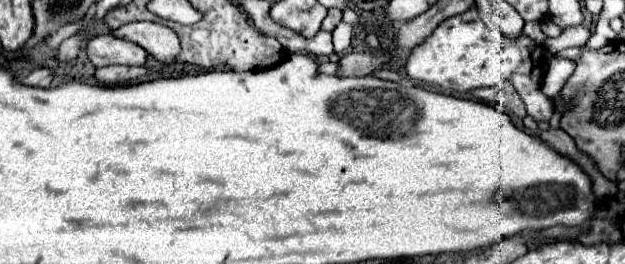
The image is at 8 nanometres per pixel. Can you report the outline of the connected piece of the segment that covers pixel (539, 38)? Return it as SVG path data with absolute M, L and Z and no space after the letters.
M535 21L525 22L523 31L529 38L531 38L531 40L537 42L537 44L542 45L547 39L547 36L545 36L545 34L541 32L539 22Z

